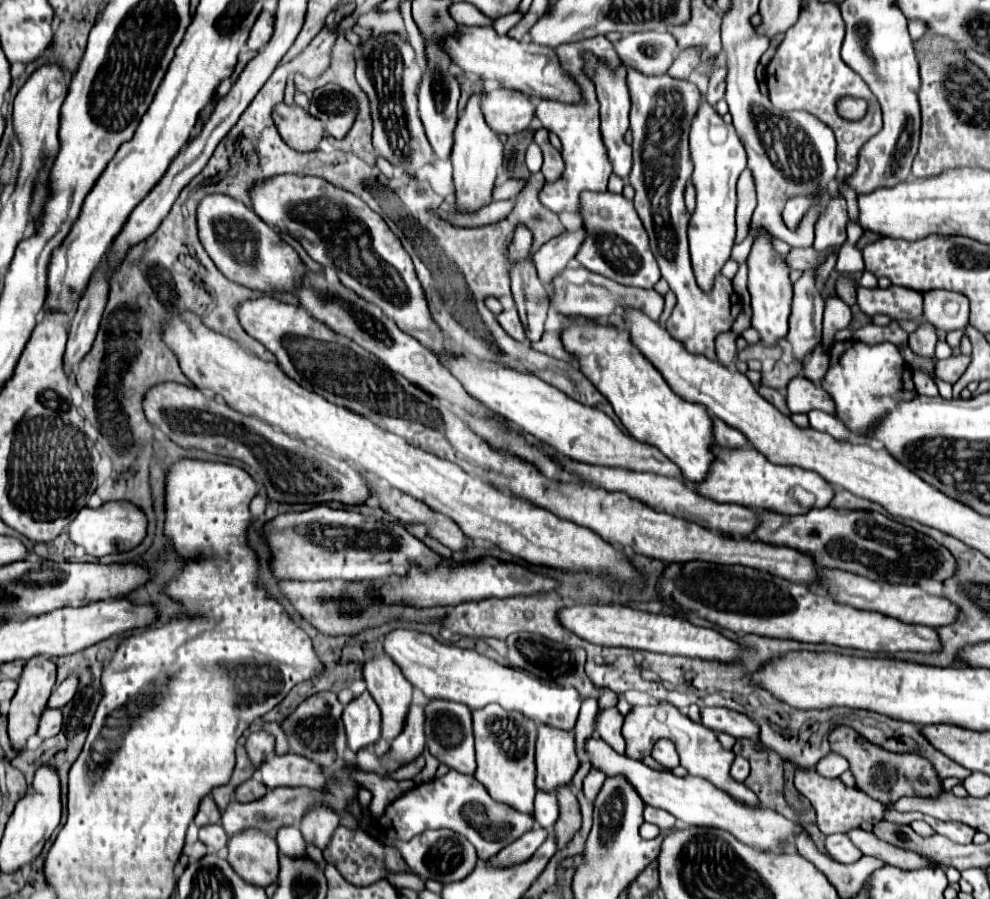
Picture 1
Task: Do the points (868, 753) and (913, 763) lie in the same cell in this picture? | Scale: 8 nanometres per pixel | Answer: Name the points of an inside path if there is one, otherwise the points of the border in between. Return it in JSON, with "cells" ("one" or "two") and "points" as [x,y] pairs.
{"cells":"one","points":[[891,759]]}

